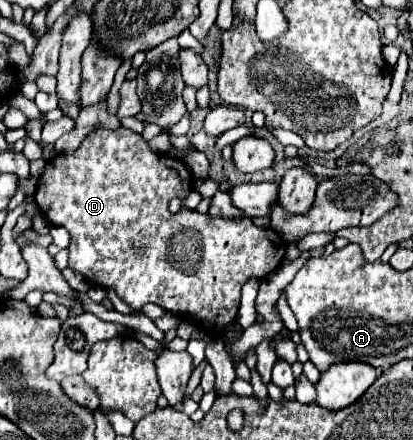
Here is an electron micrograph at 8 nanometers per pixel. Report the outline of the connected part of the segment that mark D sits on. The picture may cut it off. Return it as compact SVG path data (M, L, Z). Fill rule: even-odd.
M100 129L100 131L94 131L90 133L82 145L72 151L72 153L60 153L56 155L52 161L46 163L46 169L44 169L44 175L40 177L38 181L38 191L34 195L34 201L36 205L40 207L42 215L46 215L46 219L54 225L54 227L64 227L68 233L70 233L70 245L68 245L68 251L70 251L70 257L68 257L68 267L76 273L82 273L90 283L96 283L96 285L102 285L102 287L110 287L116 291L116 295L132 309L132 311L140 311L146 303L156 303L160 305L162 309L174 313L174 315L190 315L198 325L202 325L204 329L208 329L208 333L222 333L222 325L226 323L232 323L236 313L238 313L238 307L240 307L240 287L246 283L248 277L256 277L256 279L264 279L266 275L270 275L284 259L286 255L286 243L284 239L280 239L280 235L276 235L276 231L272 231L270 227L266 229L260 229L252 223L250 217L244 217L244 219L212 219L210 215L202 215L198 211L192 211L192 209L180 209L178 213L170 213L168 205L174 197L178 199L186 199L192 191L192 173L188 171L186 163L178 157L170 157L170 155L160 155L156 151L150 151L150 147L146 145L146 141L142 139L142 135L130 131L130 129Z

